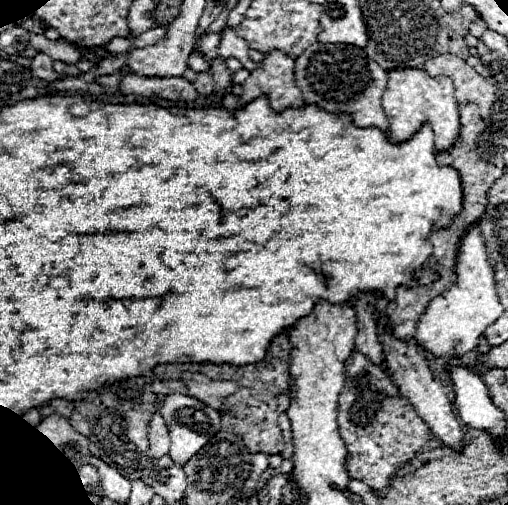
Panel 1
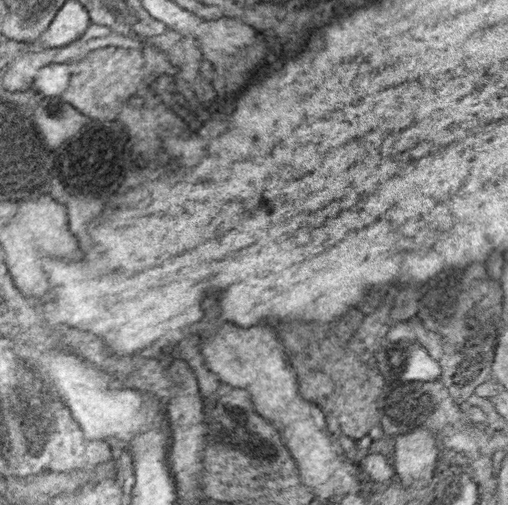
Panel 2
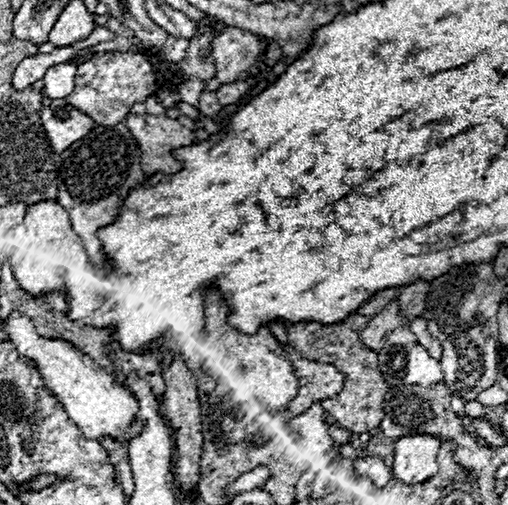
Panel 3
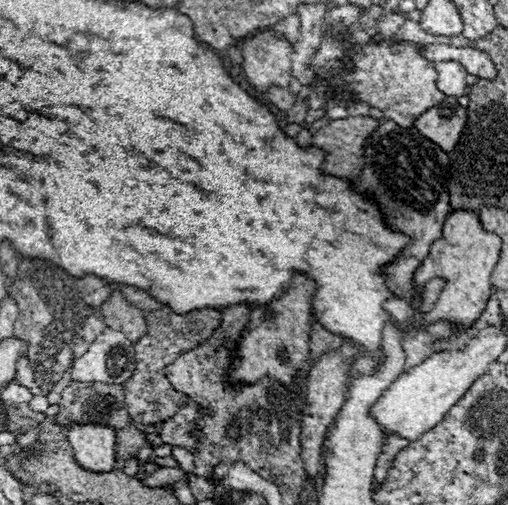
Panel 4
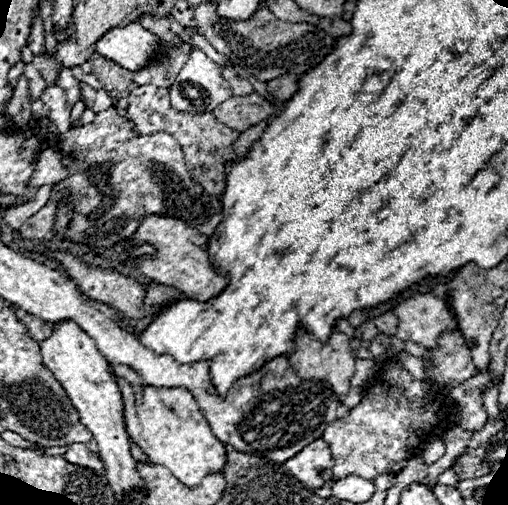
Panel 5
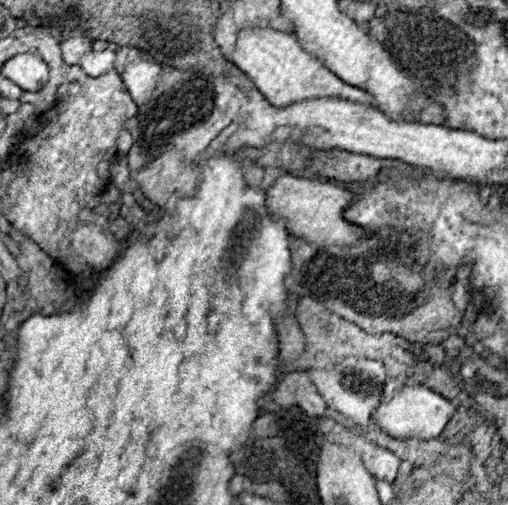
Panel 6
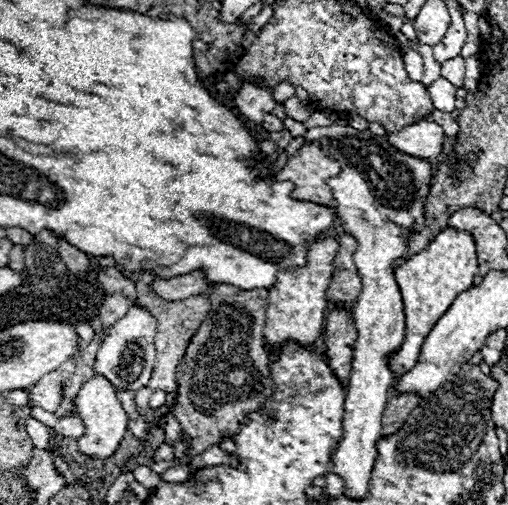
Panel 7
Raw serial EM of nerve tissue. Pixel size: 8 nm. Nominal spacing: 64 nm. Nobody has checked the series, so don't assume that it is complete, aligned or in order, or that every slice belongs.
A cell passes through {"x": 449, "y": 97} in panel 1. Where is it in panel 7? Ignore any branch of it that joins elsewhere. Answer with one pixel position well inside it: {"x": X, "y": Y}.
{"x": 429, "y": 282}

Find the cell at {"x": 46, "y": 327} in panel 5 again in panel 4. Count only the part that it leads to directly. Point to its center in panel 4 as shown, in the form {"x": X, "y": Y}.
{"x": 395, "y": 444}

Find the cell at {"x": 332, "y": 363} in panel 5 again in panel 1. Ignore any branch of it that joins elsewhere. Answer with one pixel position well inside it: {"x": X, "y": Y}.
{"x": 275, "y": 79}

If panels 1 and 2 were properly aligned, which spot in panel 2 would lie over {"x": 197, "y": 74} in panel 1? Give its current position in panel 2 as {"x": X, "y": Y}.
{"x": 198, "y": 69}

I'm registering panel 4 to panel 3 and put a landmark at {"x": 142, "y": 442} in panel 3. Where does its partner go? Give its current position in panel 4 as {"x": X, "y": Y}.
{"x": 360, "y": 447}

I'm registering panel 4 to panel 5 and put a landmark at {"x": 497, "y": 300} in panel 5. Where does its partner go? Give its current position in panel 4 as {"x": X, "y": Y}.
{"x": 219, "y": 2}

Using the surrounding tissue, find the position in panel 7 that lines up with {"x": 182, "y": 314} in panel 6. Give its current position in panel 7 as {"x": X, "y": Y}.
{"x": 191, "y": 187}

